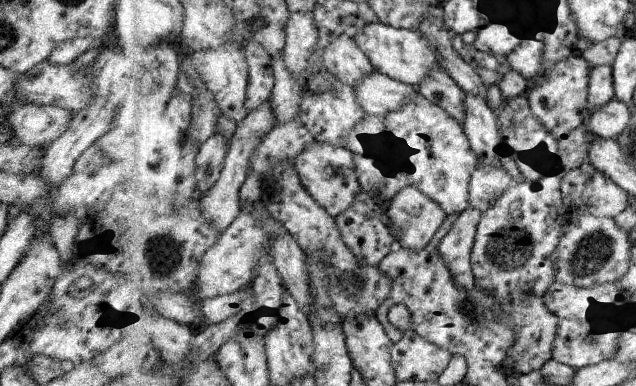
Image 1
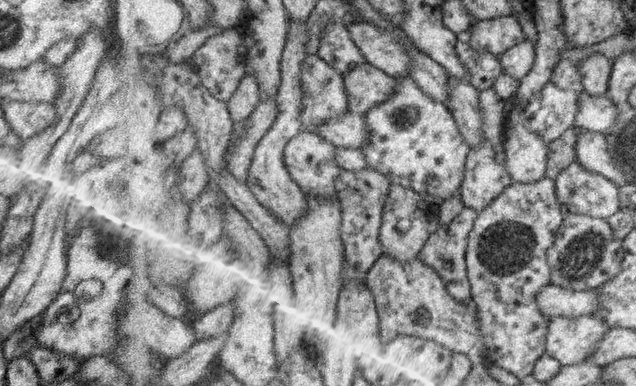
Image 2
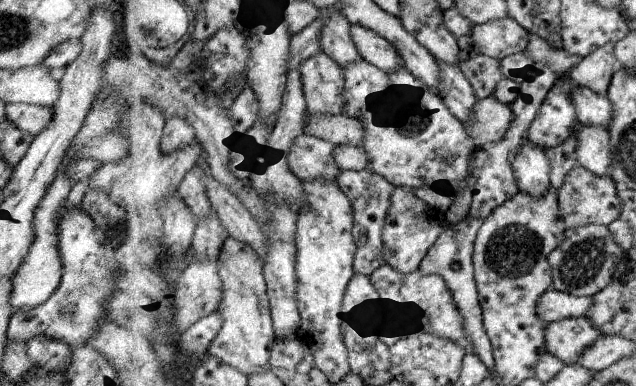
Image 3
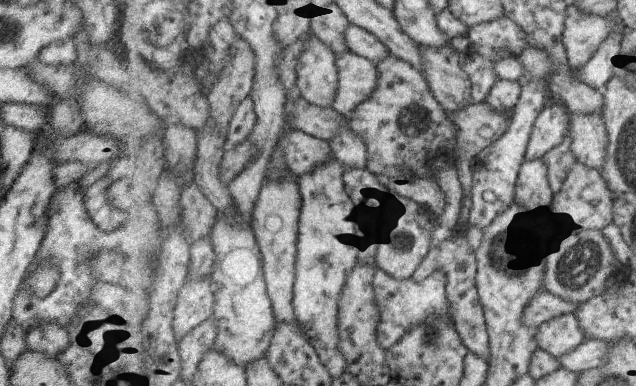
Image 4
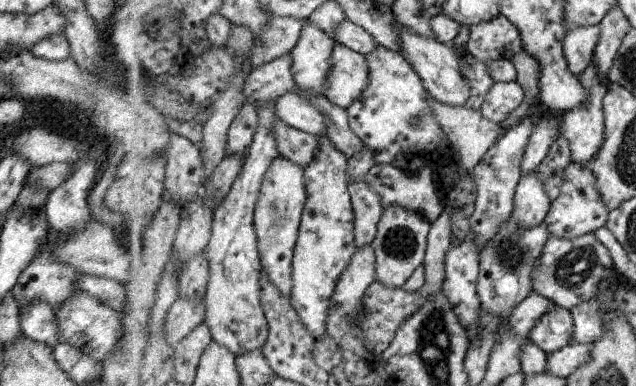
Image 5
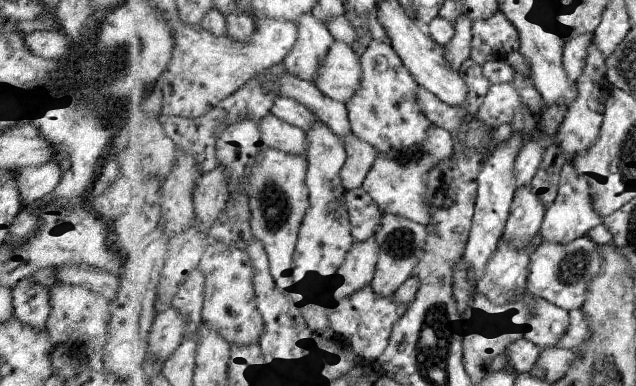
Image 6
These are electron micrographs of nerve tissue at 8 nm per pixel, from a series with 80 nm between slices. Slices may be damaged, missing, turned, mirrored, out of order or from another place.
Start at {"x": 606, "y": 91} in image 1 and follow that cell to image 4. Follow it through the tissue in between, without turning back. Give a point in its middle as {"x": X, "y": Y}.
{"x": 601, "y": 69}

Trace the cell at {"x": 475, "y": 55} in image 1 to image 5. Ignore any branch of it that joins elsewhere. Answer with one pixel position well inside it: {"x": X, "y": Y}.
{"x": 478, "y": 73}

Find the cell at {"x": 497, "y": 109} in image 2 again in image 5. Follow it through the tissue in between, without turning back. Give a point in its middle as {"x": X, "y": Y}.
{"x": 472, "y": 135}

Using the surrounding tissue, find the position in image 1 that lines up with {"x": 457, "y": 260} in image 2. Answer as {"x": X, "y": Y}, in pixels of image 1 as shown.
{"x": 462, "y": 262}

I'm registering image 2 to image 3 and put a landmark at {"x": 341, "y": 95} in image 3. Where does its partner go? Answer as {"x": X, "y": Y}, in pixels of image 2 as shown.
{"x": 336, "y": 93}

